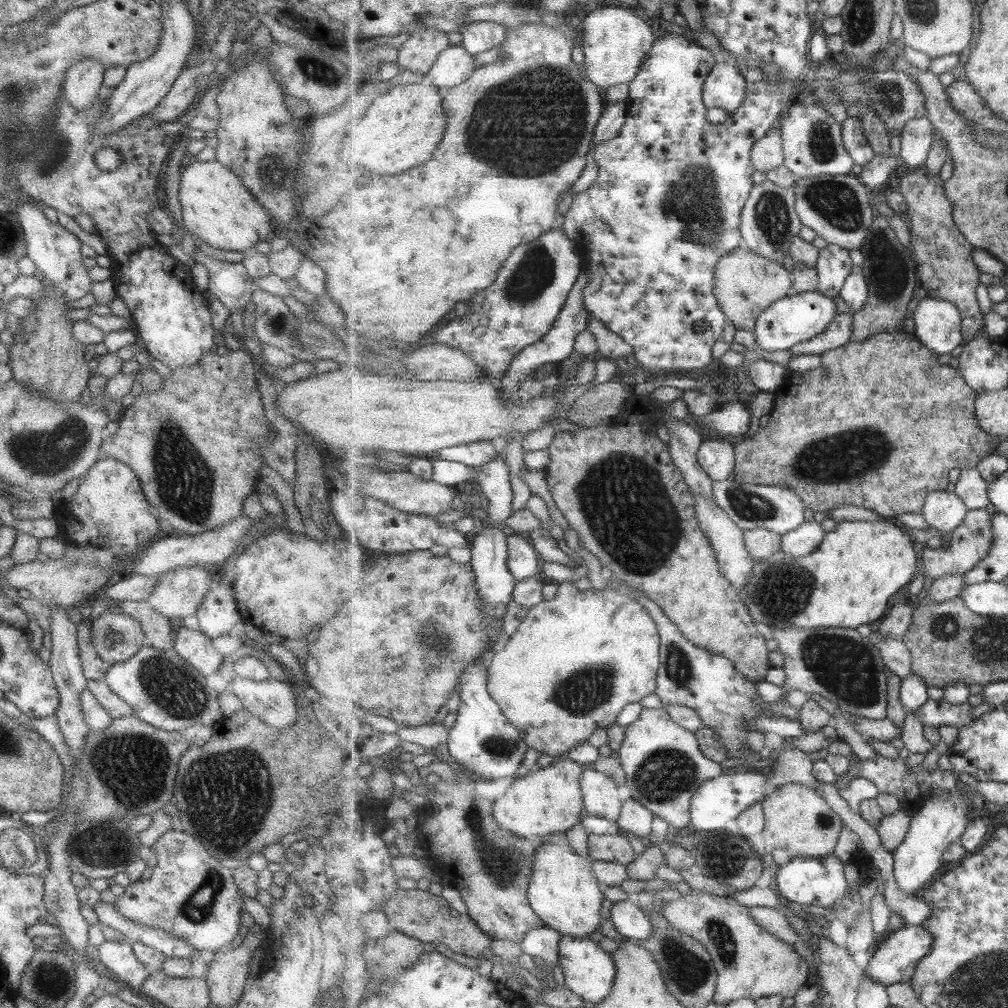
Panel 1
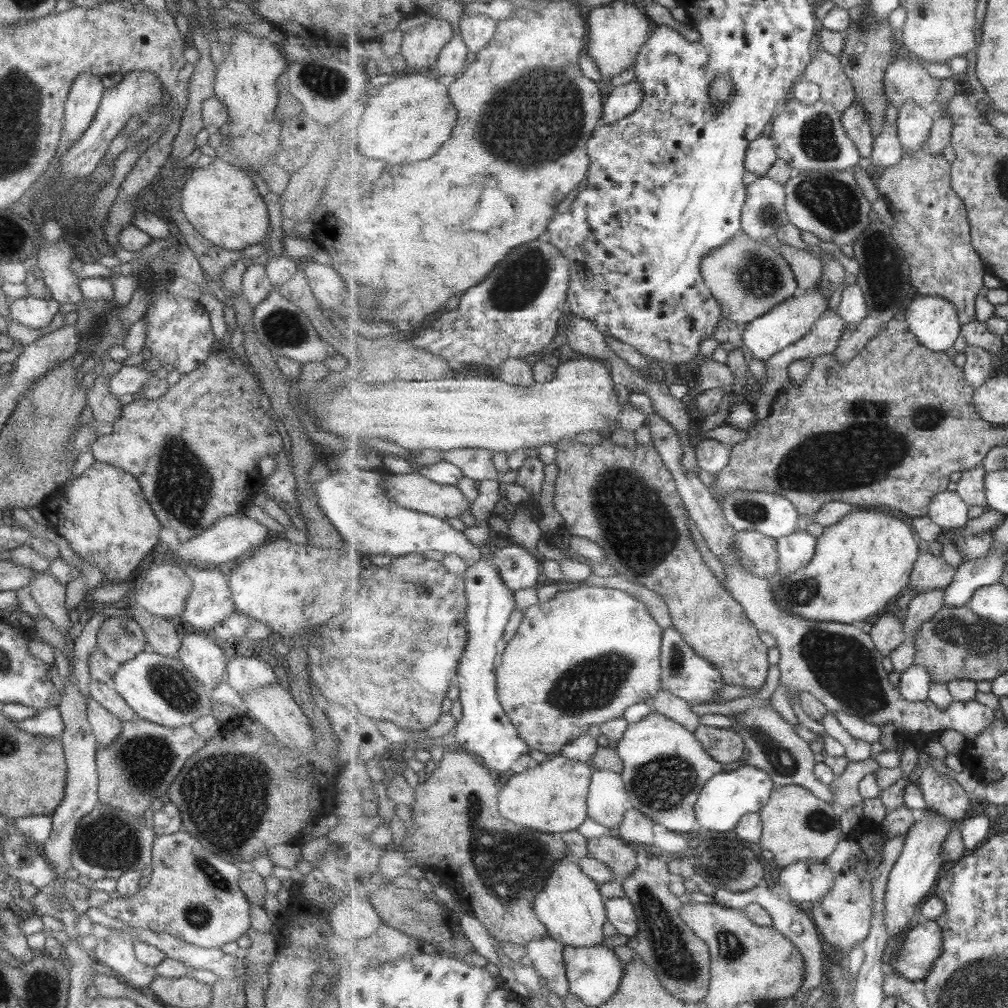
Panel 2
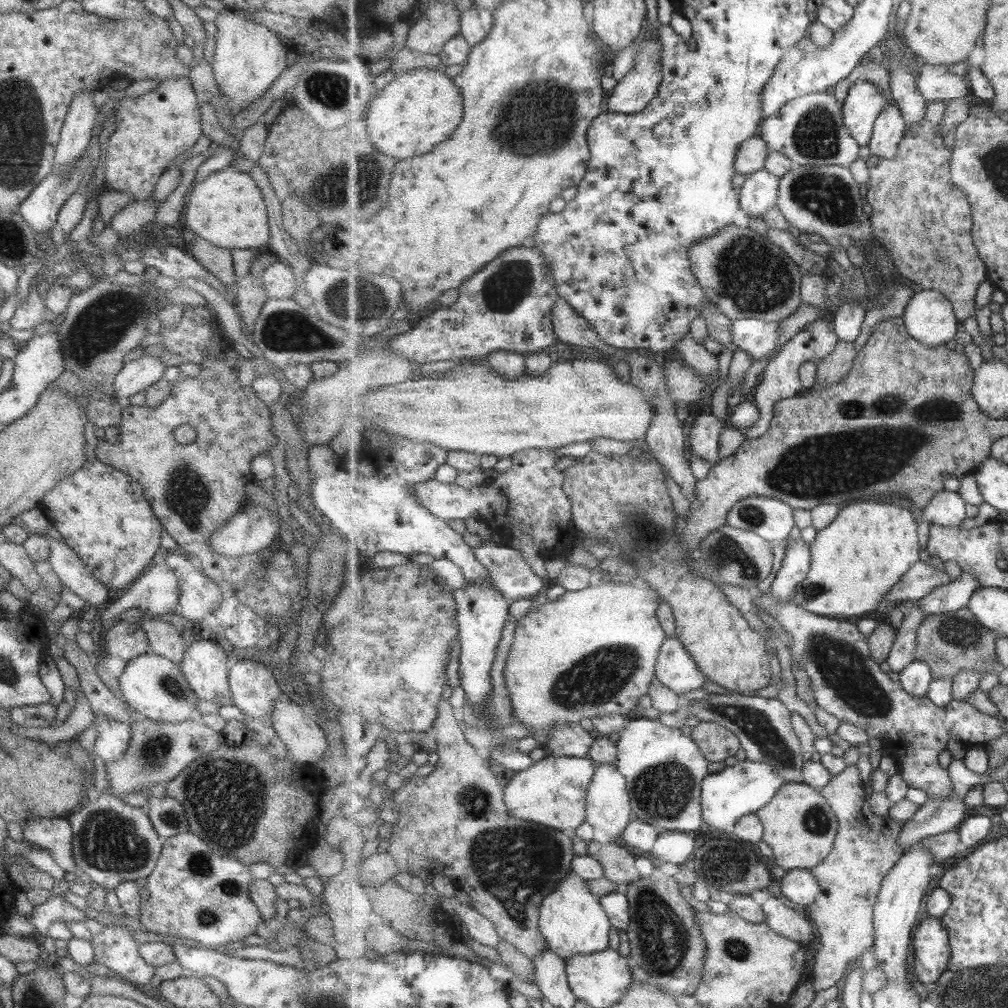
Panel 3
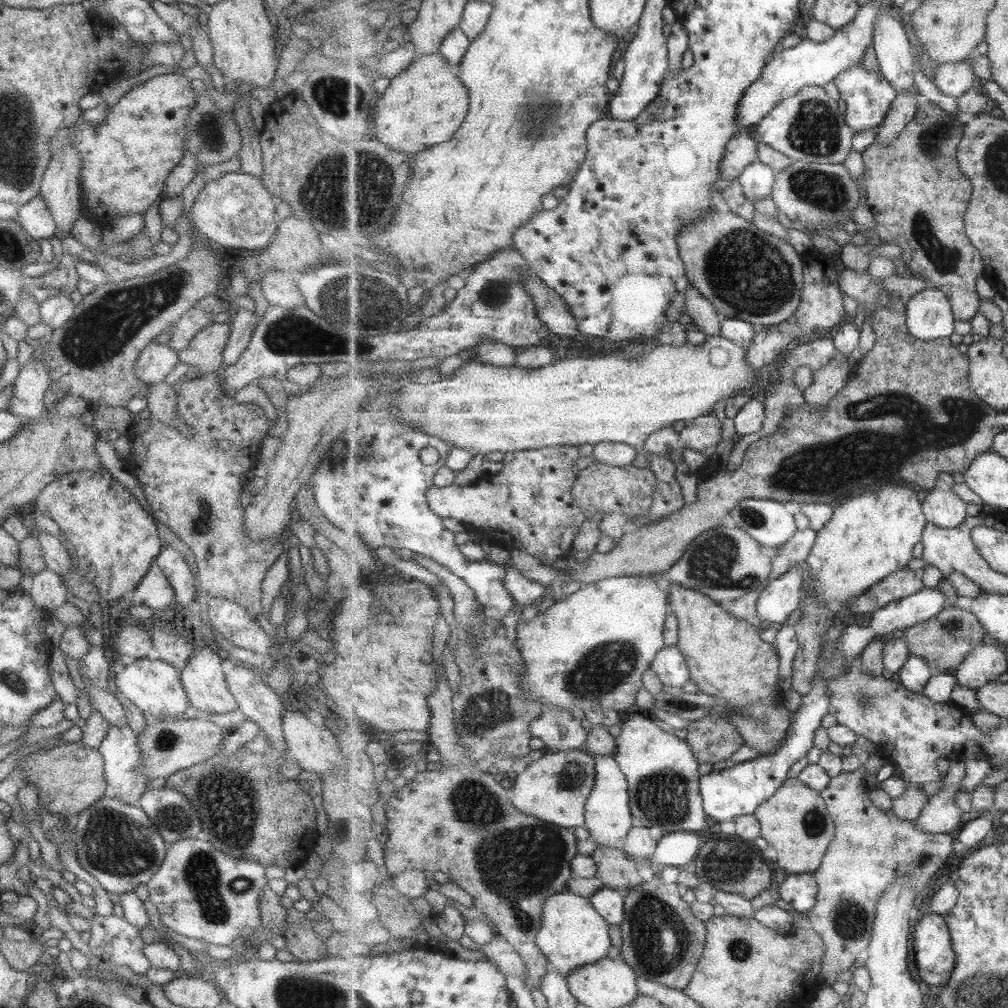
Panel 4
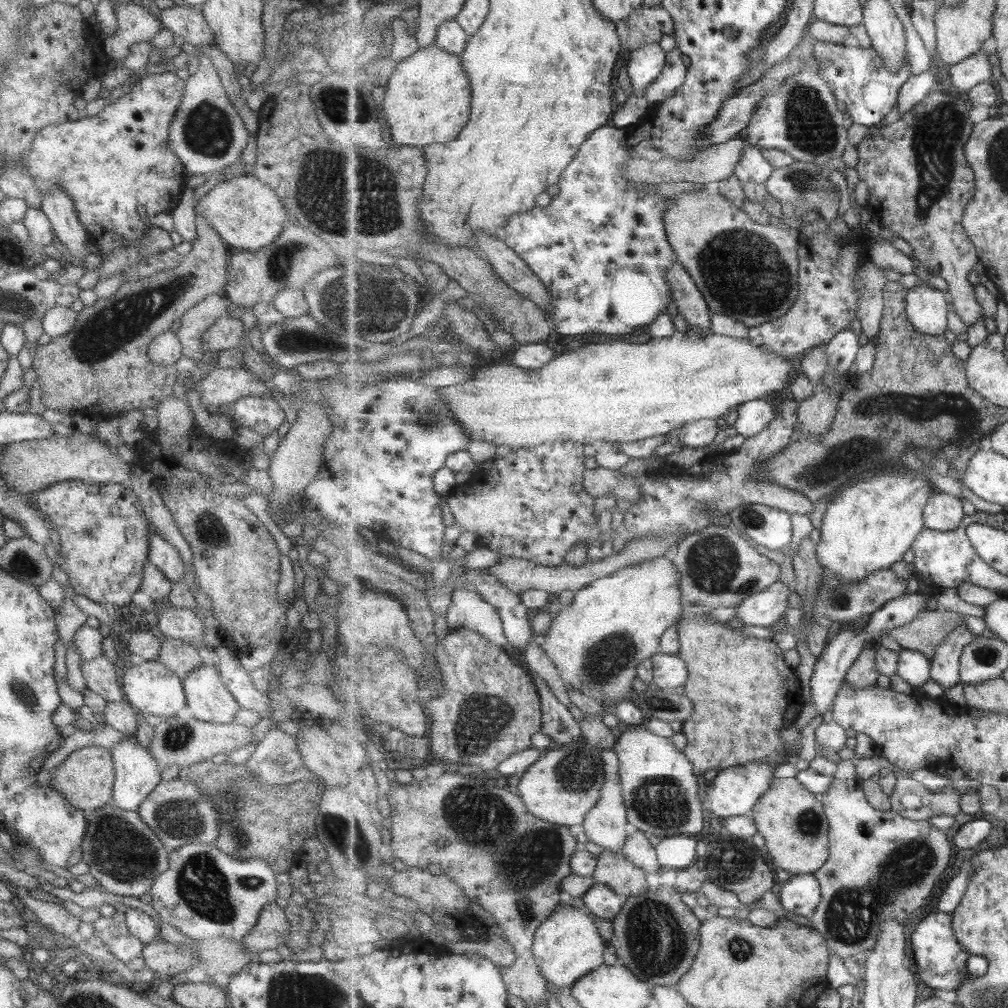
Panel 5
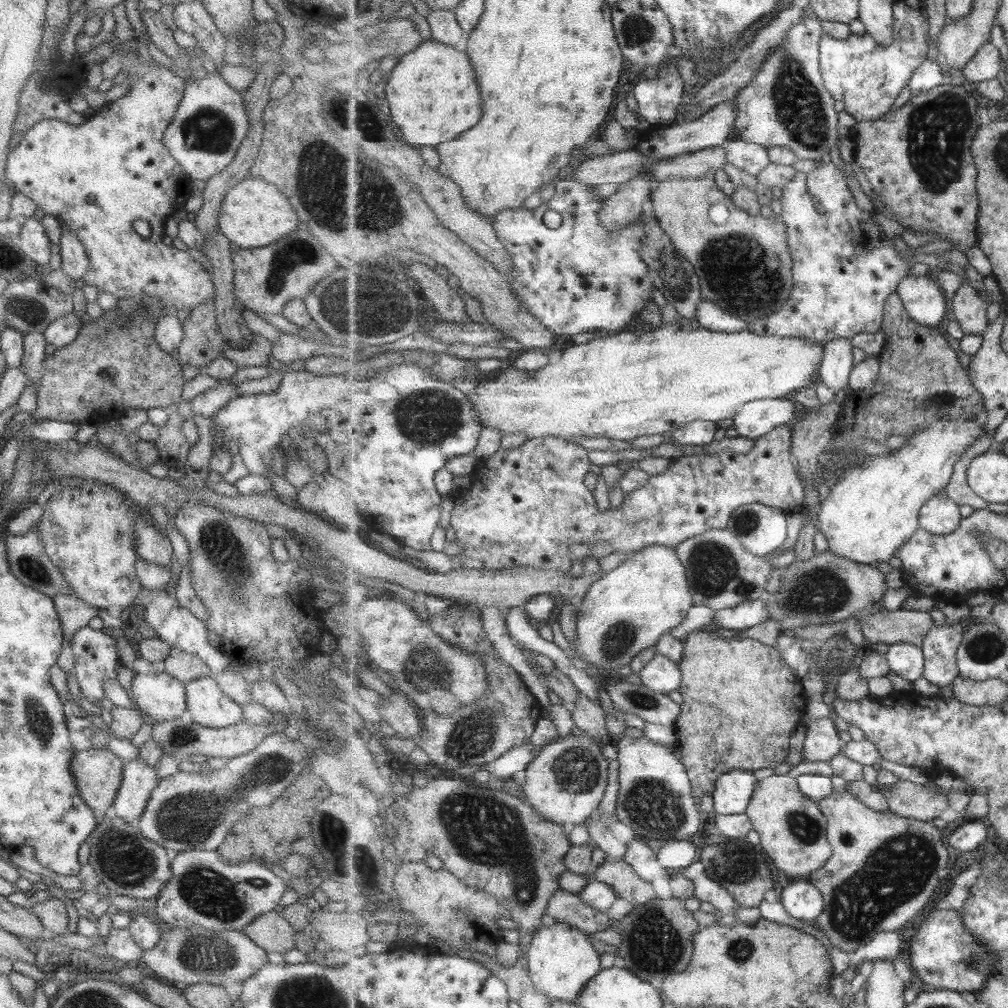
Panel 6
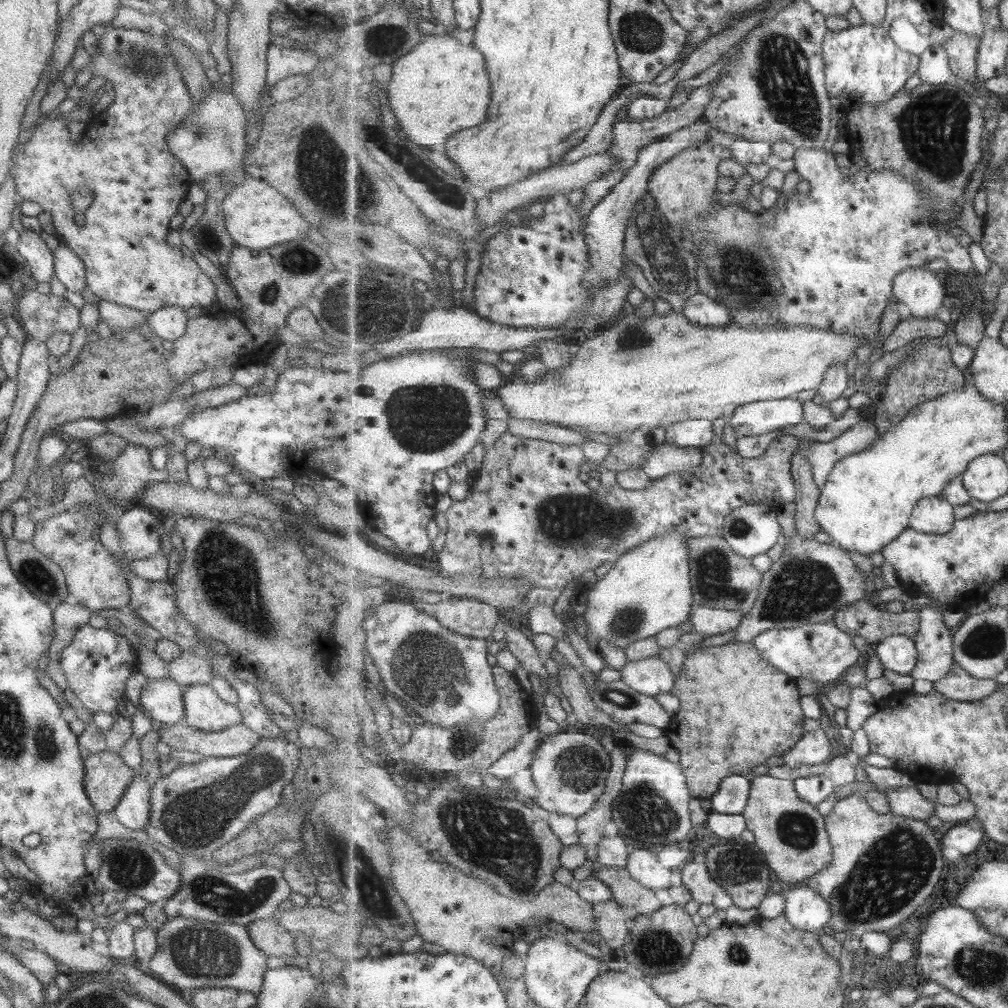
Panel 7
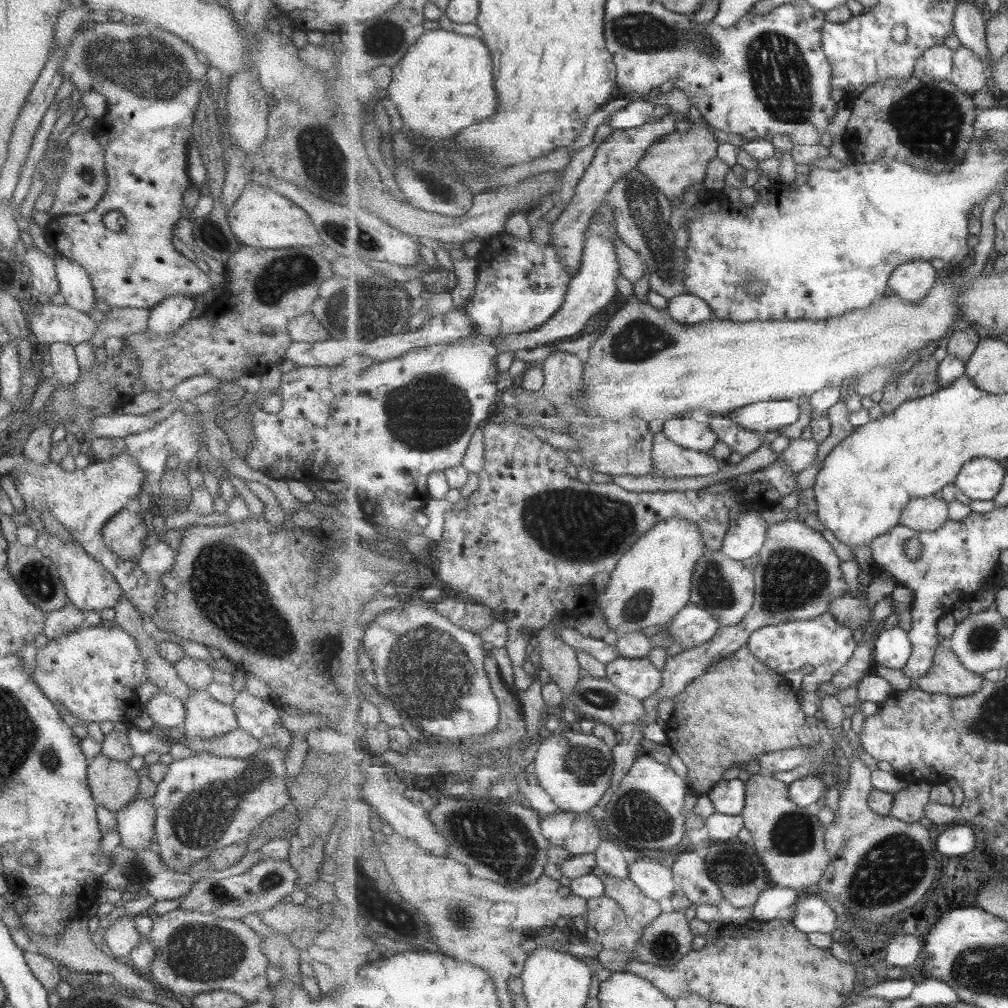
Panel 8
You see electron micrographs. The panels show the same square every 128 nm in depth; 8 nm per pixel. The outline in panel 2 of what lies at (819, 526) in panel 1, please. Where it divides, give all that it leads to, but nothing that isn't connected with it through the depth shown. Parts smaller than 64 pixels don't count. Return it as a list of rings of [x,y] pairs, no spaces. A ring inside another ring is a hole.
[[[797,530],[793,534],[778,539],[779,582],[792,572],[807,566],[816,555],[817,545],[818,538],[807,530]]]

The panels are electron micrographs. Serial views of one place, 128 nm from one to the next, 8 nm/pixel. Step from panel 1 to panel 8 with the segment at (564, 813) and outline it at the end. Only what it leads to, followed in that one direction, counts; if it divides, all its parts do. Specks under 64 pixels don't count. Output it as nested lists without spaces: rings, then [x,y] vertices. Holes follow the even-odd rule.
[[[567,726],[563,732],[556,732],[547,737],[539,747],[536,754],[536,775],[540,785],[553,798],[557,807],[564,812],[577,814],[589,812],[594,806],[598,806],[603,796],[608,794],[615,770],[613,748],[609,748],[601,738],[593,736],[585,729],[579,732],[579,726]]]

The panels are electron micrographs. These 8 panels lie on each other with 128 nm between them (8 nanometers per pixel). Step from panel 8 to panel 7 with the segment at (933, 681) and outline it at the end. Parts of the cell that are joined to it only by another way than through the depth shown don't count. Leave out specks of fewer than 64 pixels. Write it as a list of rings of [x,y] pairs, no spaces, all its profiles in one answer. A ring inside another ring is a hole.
[[[955,664],[943,681],[935,684],[935,691],[946,695],[947,698],[961,702],[977,702],[983,700],[999,689],[995,679],[975,679],[961,666]]]

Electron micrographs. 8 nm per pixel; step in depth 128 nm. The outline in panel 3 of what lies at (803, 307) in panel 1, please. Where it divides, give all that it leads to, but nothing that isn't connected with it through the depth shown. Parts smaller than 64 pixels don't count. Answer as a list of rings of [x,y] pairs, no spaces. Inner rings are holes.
[[[757,318],[738,319],[732,326],[734,344],[754,360],[775,352],[781,338],[781,320],[767,322]]]

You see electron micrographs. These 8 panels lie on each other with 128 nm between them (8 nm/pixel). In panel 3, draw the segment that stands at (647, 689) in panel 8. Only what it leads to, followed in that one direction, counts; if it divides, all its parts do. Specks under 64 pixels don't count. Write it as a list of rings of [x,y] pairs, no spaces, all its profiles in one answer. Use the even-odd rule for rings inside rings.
[[[677,634],[668,636],[663,643],[656,678],[676,695],[704,689],[707,681]]]

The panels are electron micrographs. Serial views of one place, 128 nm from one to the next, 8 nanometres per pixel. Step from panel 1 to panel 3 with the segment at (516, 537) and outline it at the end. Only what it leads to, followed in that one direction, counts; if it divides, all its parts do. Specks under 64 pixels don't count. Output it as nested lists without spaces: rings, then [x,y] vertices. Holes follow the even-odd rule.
[[[485,542],[475,548],[479,562],[487,567],[494,585],[506,596],[510,606],[519,599],[534,599],[545,588],[542,576],[513,547]]]

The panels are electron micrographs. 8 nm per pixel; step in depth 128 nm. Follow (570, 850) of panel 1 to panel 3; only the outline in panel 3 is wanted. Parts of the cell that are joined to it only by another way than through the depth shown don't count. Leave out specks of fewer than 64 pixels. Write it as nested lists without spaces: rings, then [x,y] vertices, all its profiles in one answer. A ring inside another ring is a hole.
[[[573,872],[544,898],[540,908],[540,929],[547,937],[549,949],[565,960],[575,957],[575,954],[595,954],[608,950],[611,926],[600,896],[591,890],[588,880],[579,880]]]

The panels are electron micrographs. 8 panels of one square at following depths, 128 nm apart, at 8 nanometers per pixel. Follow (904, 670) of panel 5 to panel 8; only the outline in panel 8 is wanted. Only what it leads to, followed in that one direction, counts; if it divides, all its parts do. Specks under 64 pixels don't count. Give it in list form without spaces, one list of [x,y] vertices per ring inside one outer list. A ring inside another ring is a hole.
[[[896,625],[880,633],[874,648],[874,660],[881,667],[902,671],[911,659],[913,648],[910,634]]]

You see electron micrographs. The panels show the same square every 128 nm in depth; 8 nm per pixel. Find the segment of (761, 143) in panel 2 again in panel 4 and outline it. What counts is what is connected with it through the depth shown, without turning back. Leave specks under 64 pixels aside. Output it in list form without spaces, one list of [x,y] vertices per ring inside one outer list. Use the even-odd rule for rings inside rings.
[[[745,127],[738,136],[728,144],[726,158],[723,159],[721,178],[738,179],[747,167],[758,159],[758,142],[752,137],[753,129]]]

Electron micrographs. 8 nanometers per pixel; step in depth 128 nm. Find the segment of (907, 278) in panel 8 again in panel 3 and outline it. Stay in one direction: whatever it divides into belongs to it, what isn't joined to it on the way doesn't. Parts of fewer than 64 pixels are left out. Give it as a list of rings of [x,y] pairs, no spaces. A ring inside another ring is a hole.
[[[920,290],[911,297],[904,320],[909,332],[927,346],[951,342],[959,332],[954,304],[937,290]]]

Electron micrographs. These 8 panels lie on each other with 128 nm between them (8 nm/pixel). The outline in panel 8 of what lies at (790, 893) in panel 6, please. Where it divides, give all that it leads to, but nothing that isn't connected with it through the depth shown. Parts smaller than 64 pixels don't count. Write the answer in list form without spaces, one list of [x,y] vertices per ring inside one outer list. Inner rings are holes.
[[[814,893],[798,899],[793,921],[805,934],[831,934],[835,932],[837,914],[820,893]]]

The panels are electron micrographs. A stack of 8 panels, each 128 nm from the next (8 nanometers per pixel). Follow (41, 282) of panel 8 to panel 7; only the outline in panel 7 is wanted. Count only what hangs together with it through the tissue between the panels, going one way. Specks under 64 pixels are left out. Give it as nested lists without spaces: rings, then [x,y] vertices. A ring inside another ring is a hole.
[[[28,229],[21,230],[19,240],[14,248],[28,262],[29,270],[34,280],[49,283],[51,275],[54,274],[54,256],[47,249],[43,240],[39,238],[39,234],[35,234],[35,232],[31,232]]]

